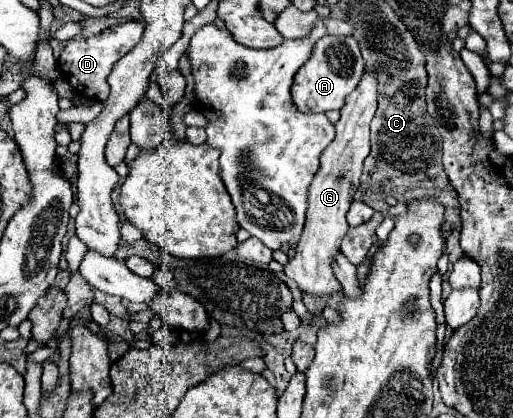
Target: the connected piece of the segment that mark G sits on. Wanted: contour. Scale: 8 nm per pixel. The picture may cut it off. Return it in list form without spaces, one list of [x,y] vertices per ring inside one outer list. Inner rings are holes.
[[[364,69],[358,87],[346,97],[346,105],[340,109],[340,119],[336,123],[336,137],[324,149],[320,157],[320,169],[308,187],[308,209],[306,225],[302,237],[296,245],[296,255],[284,265],[284,273],[298,283],[302,291],[322,295],[336,293],[340,285],[332,273],[330,261],[340,251],[340,241],[348,231],[346,211],[350,209],[352,197],[360,183],[362,163],[370,153],[370,121],[376,113],[376,89],[378,81],[372,69]]]

